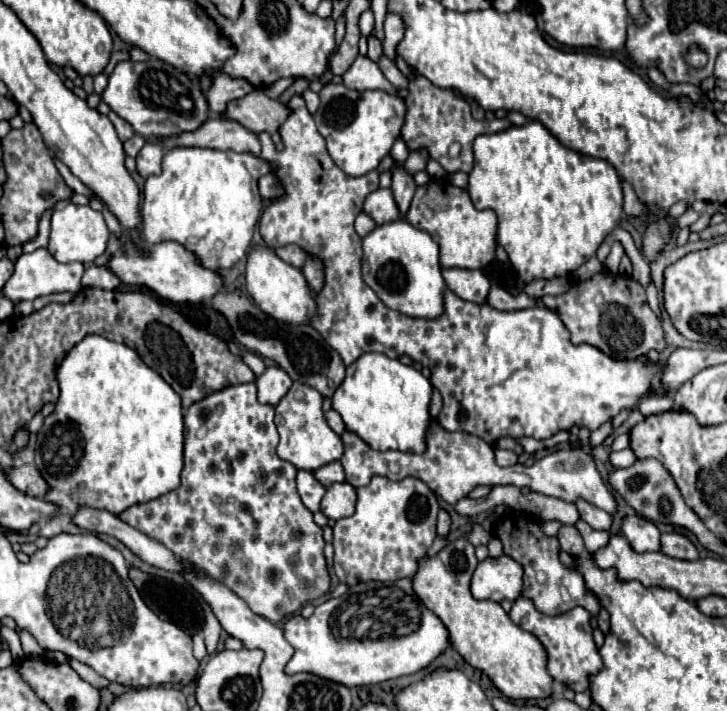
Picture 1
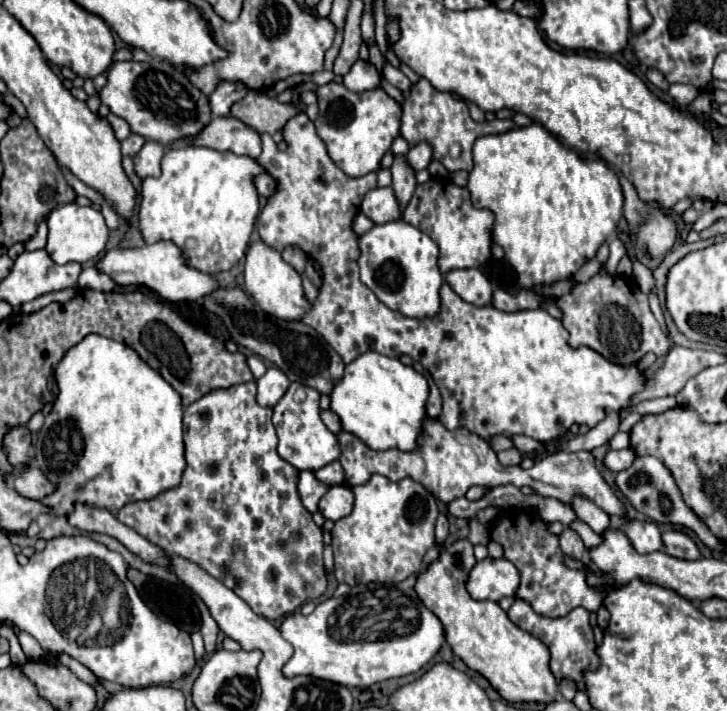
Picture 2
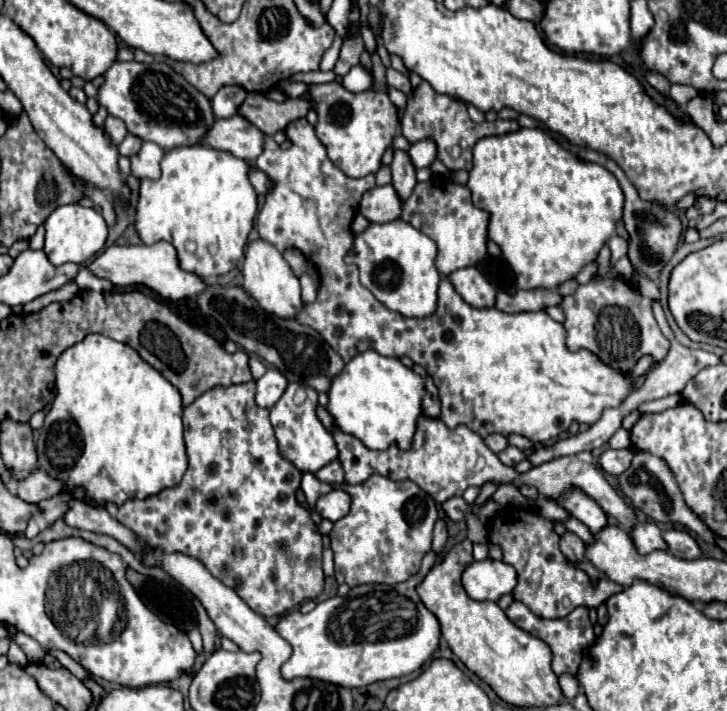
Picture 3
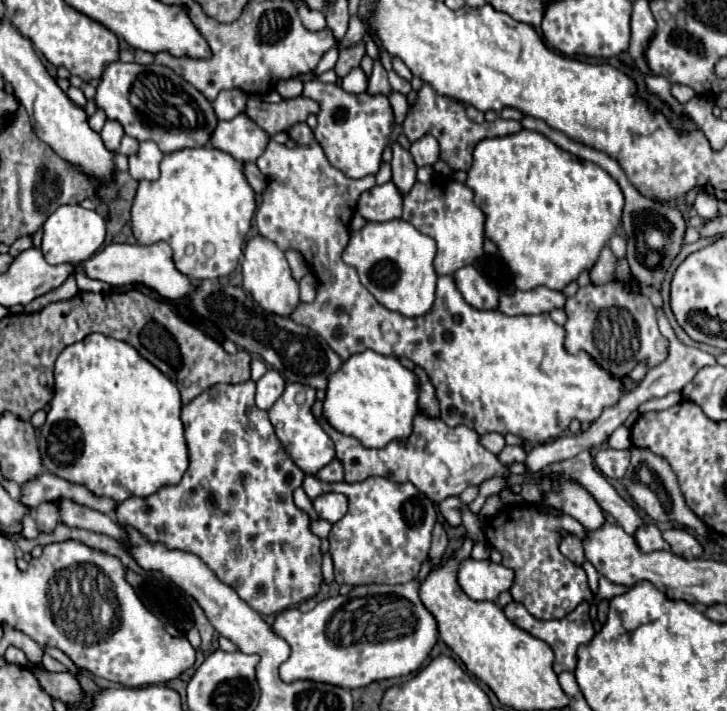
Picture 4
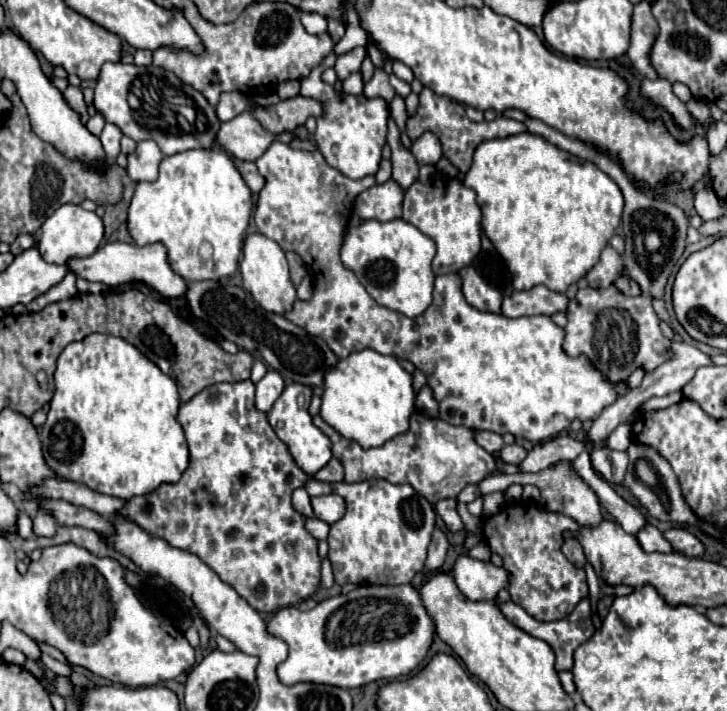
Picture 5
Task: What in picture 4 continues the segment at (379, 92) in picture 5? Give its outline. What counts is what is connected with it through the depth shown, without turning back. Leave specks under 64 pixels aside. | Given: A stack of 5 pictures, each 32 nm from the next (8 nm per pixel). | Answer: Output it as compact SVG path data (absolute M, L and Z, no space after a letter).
M374 62L374 72L368 80L368 88L366 88L368 94L382 94L382 96L390 96L392 94L392 86L388 84L388 76L386 76L386 70L380 62Z

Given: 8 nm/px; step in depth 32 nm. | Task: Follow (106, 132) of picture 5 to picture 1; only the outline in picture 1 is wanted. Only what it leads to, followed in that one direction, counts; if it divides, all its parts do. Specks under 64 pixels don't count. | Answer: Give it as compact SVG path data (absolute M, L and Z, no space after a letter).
M110 112L110 114L108 114L108 118L110 118L110 122L114 124L116 134L118 134L118 138L120 138L122 142L134 136L134 130L132 130L132 126L130 126L126 120L122 120L122 118L120 118L120 116L116 116L114 112Z

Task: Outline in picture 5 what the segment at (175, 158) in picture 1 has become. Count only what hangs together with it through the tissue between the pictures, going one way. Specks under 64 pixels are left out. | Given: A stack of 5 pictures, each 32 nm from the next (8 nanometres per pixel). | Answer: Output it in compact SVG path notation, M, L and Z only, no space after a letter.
M186 150L186 152L180 152L180 154L166 156L160 162L160 176L158 176L156 182L138 182L136 184L132 202L128 206L128 232L138 246L146 246L146 244L152 244L152 242L164 244L168 248L168 264L172 264L172 270L178 276L182 276L184 280L218 280L218 278L224 278L224 276L230 276L230 274L236 272L240 256L242 256L242 240L244 240L250 216L252 216L252 194L250 194L246 182L242 180L240 172L236 170L234 162L220 150Z

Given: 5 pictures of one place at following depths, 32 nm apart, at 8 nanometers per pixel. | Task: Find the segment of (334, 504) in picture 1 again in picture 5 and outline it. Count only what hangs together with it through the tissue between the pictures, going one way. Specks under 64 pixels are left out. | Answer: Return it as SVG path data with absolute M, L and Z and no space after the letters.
M328 494L328 496L314 496L310 498L312 502L312 510L314 516L318 520L324 520L326 524L334 524L336 520L340 520L346 512L346 504L338 494Z

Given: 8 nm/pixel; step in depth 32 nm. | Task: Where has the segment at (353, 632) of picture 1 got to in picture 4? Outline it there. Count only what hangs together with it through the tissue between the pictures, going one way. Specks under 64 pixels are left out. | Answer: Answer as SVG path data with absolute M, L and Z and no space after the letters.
M426 560L420 576L408 584L396 584L396 586L356 586L346 596L336 596L322 600L314 610L300 612L298 608L288 608L284 612L278 612L272 622L272 632L284 638L290 644L290 658L280 664L280 678L282 682L296 682L296 680L312 680L312 682L324 682L334 684L340 688L360 688L368 686L376 680L388 680L406 676L422 666L422 662L428 658L432 646L438 638L438 628L434 616L424 608L424 604L418 598L418 584L430 574L430 562Z

